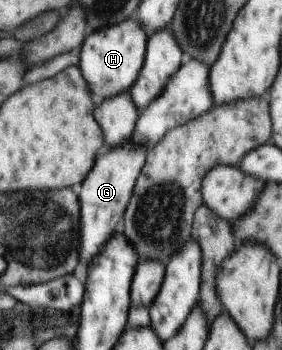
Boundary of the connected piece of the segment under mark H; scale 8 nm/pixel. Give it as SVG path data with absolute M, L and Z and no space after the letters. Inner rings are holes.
M132 16L120 24L87 34L80 50L77 66L89 86L95 106L100 106L105 100L132 89L147 51L147 36L135 16Z

